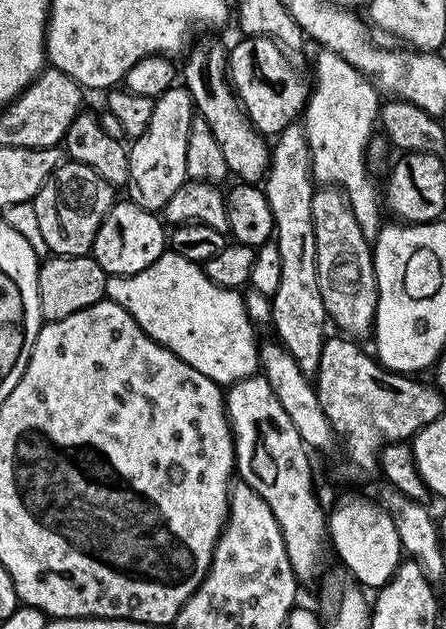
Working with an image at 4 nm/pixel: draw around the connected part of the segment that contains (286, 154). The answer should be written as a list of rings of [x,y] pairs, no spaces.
[[[299,122],[286,125],[275,136],[268,157],[268,173],[262,180],[264,196],[270,201],[270,213],[274,213],[274,242],[278,257],[282,257],[282,277],[278,289],[270,296],[270,324],[276,330],[275,338],[289,351],[307,377],[315,376],[322,345],[326,338],[324,323],[329,322],[322,293],[318,289],[318,253],[314,237],[314,213],[312,197],[314,180],[310,145]]]

